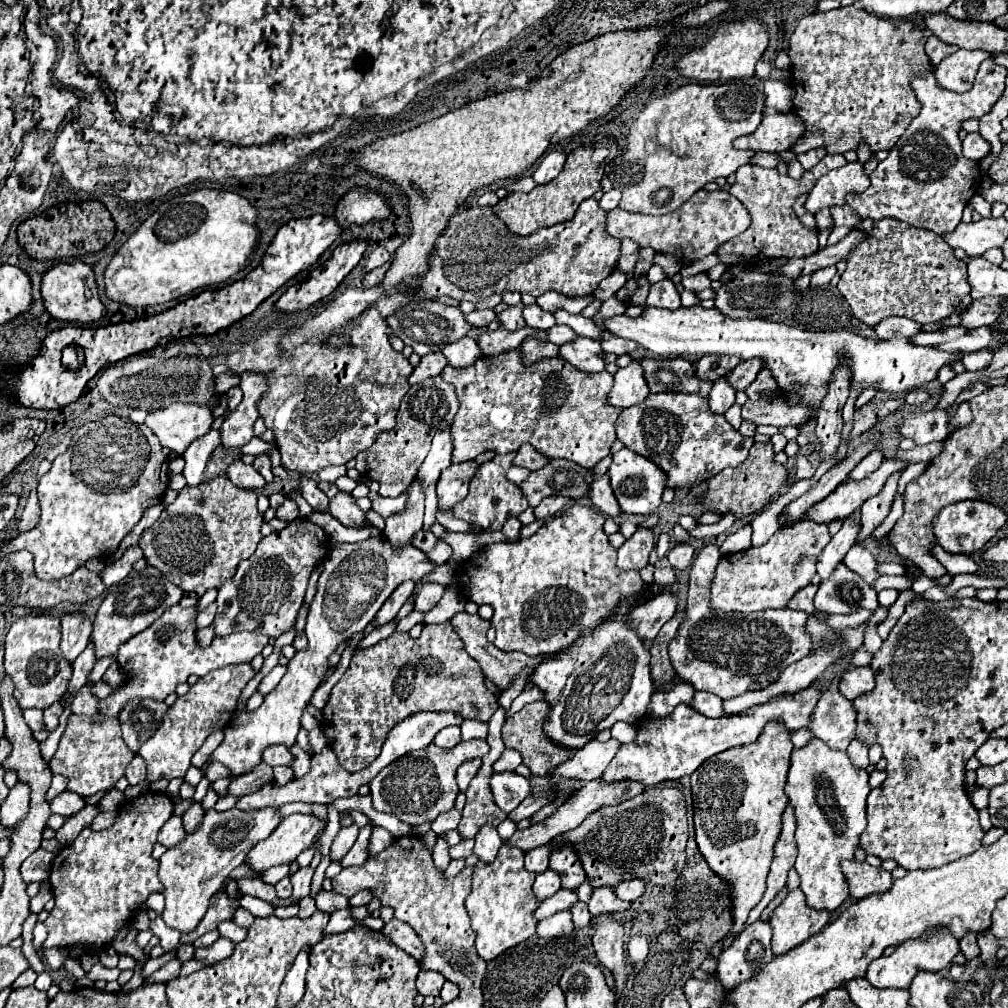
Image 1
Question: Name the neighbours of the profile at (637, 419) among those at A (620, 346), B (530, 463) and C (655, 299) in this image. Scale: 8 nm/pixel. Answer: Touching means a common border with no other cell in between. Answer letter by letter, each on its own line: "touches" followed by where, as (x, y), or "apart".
A: apart
B: apart
C: apart

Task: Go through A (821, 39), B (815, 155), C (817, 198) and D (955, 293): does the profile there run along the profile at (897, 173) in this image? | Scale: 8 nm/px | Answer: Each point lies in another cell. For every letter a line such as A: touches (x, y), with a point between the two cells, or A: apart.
A: touches (917, 102)
B: apart
C: touches (858, 192)
D: touches (910, 225)

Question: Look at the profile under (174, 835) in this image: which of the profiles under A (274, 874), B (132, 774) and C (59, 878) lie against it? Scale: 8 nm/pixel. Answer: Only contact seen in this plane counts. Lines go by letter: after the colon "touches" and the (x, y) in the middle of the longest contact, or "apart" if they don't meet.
A: apart
B: apart
C: touches (162, 826)

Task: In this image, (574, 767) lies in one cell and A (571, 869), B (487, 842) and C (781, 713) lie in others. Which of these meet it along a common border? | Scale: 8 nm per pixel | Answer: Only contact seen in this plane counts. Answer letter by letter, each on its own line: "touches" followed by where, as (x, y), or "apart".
A: apart
B: apart
C: touches (610, 761)

